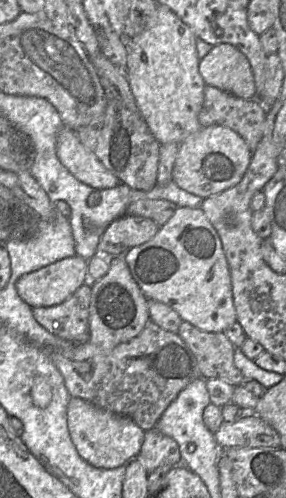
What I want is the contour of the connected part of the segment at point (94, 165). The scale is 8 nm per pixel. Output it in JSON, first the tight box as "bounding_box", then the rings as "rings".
{"bounding_box":[57,126,119,190],"rings":[[[62,126],[57,136],[57,156],[68,171],[82,183],[97,190],[116,187],[119,179],[94,153],[81,143],[77,132]]]}

